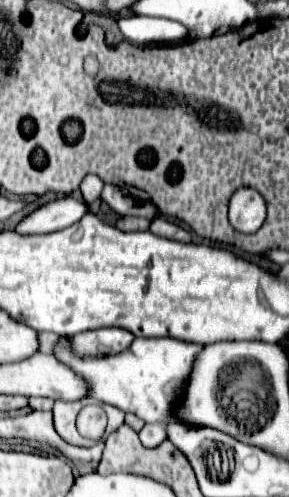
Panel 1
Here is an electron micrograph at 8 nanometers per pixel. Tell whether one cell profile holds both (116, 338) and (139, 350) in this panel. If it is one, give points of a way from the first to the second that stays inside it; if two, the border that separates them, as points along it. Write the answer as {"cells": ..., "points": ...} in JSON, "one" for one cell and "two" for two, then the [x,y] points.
{"cells":"two","points":[[66,339],[69,342],[71,352],[77,358],[100,358],[122,353],[129,348],[135,338]]}

